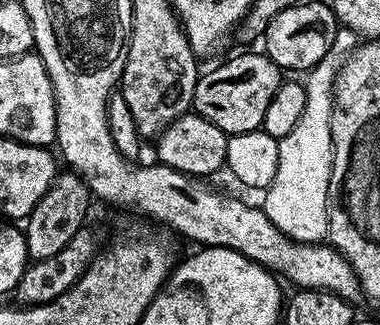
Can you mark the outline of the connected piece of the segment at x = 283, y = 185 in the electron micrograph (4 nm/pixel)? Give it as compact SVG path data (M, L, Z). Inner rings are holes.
M330 52L318 66L308 71L307 108L299 116L299 124L282 138L276 139L279 164L273 182L264 191L265 215L279 232L296 242L326 241L329 233L329 181L333 167L333 141L329 114L333 110L333 83L339 69L339 58Z

